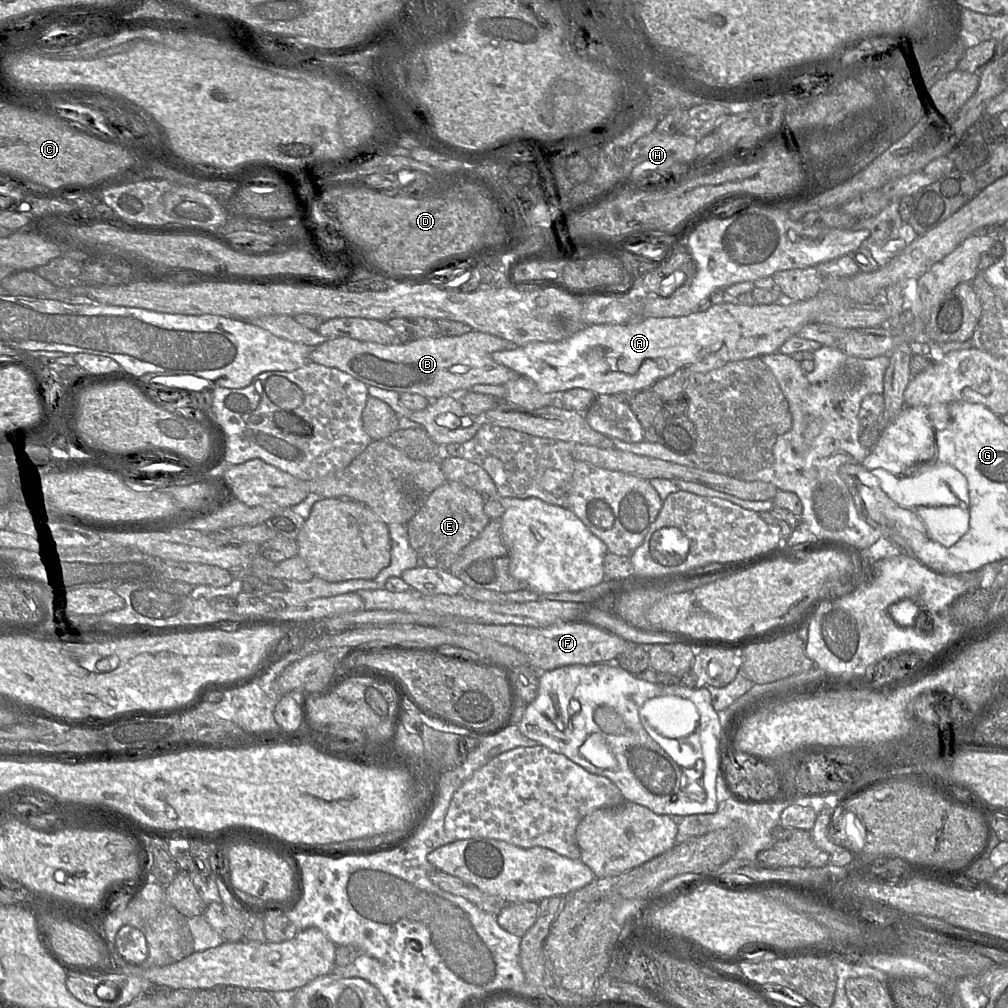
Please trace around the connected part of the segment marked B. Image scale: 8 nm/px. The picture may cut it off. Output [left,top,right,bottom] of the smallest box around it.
[309,330,520,400]

